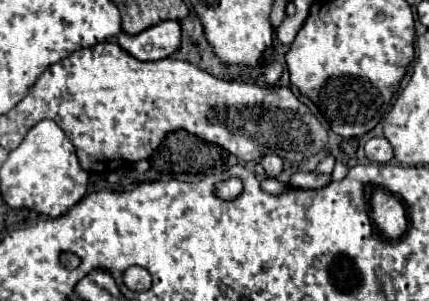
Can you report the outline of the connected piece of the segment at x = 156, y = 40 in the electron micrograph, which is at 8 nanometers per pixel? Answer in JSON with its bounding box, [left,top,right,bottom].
[117,21,181,61]

